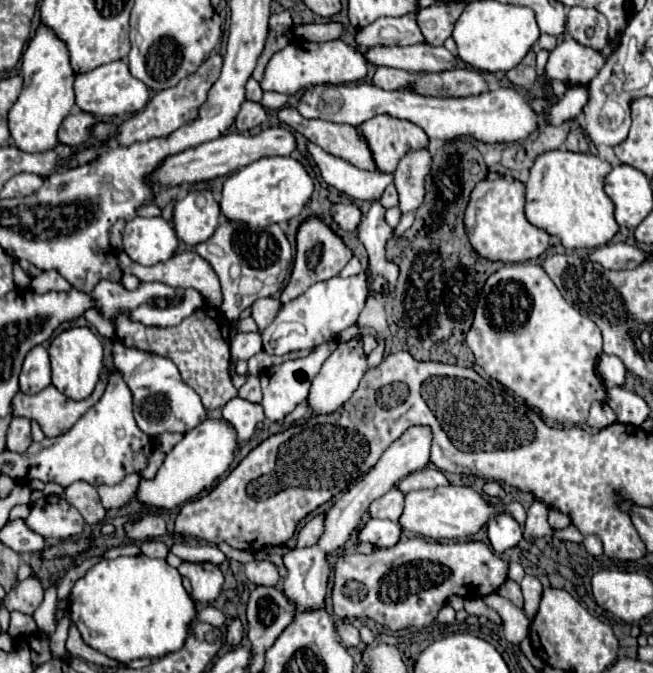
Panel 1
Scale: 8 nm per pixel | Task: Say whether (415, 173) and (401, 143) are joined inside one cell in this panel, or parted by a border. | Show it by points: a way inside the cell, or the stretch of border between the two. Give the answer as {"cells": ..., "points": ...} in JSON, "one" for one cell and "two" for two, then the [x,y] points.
{"cells":"two","points":[[393,173],[396,171],[399,161],[405,155],[407,155],[409,151],[416,151],[417,149],[430,147]]}

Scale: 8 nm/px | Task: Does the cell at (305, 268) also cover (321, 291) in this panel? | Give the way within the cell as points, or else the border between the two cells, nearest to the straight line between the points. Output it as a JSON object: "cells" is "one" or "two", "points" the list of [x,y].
{"cells":"two","points":[[283,303],[295,300],[298,296],[304,294],[310,286],[316,284],[316,282],[330,280],[334,276],[341,275]]}

